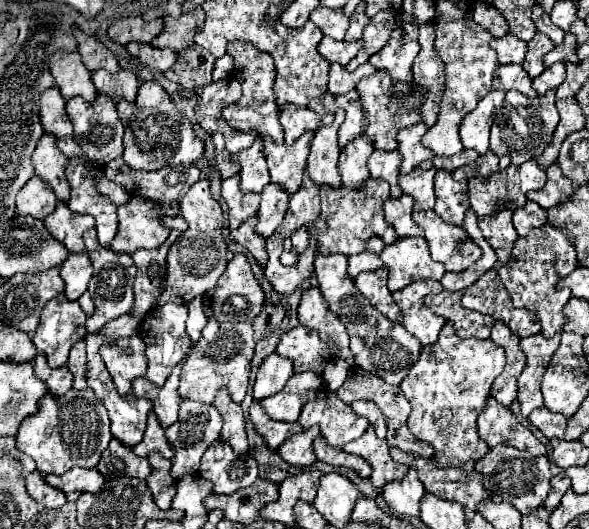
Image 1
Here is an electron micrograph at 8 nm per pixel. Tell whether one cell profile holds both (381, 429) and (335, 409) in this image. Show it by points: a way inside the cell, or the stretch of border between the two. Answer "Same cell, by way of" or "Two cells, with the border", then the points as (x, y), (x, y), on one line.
Two cells, with the border (351, 405), (351, 408), (359, 416), (362, 416), (363, 418), (369, 420), (370, 425)

